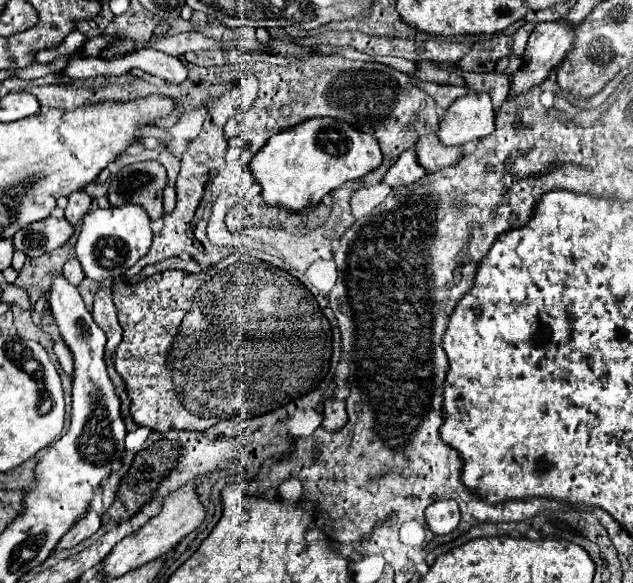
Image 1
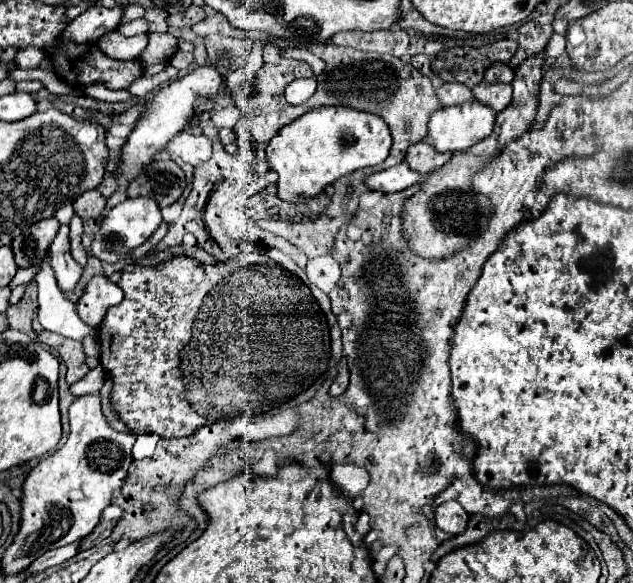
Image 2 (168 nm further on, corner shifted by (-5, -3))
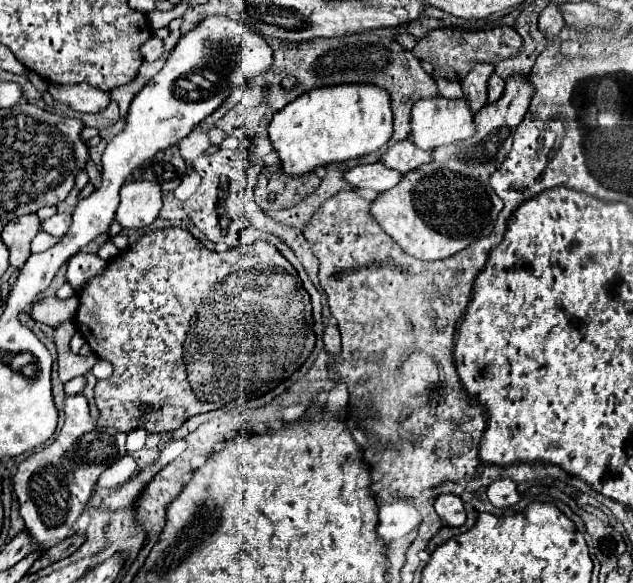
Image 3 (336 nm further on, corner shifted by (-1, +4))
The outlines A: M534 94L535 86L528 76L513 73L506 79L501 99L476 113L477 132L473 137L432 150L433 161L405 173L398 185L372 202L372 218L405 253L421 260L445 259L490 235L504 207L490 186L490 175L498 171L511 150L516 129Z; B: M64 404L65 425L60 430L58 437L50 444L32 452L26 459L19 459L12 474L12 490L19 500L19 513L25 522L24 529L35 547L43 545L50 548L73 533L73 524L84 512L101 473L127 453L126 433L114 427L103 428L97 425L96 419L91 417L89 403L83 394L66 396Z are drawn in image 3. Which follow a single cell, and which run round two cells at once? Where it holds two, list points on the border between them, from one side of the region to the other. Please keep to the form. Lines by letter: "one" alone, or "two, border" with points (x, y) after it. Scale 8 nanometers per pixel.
A: one
B: one

